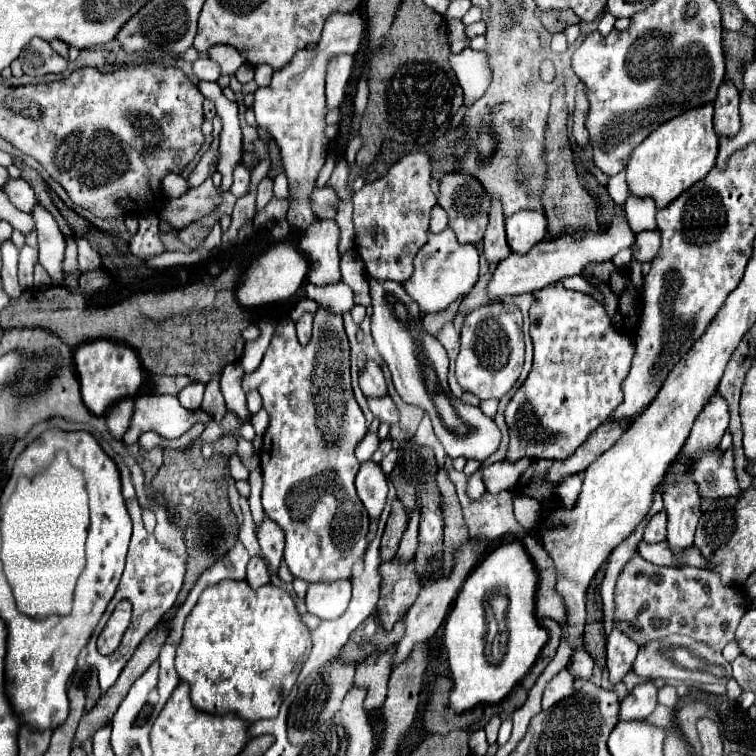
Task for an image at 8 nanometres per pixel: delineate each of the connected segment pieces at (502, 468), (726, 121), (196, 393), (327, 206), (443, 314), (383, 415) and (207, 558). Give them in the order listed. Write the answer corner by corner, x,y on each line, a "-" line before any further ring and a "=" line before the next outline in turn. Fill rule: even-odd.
524,457
520,461
500,461
500,463
494,463
494,465
488,465
482,469
482,479
484,479
484,485
486,485
486,491
488,493
500,493
500,491
510,491
520,475
530,467
532,459
=
722,83
714,101
714,129
720,137
732,137
740,131
740,93
732,83
=
192,383
192,385
188,385
188,393
180,393
178,399
180,399
182,407
186,407
194,413
202,405
202,395
204,395
204,383
=
316,189
312,193
312,211
318,215
318,219
334,219
336,215
336,193
332,189
=
456,299
456,303
452,303
452,307
448,307
448,311
440,311
436,315
426,315
424,317
424,329
430,333
430,335
438,335
438,331
456,317
458,313
458,307
460,307
460,301
462,299
=
382,395
382,397
366,397
370,411
374,413
376,419
386,421
388,425
398,421
398,409
394,405
394,401
390,399
390,395
=
232,435
220,439
210,459
202,457
200,447
202,443
192,445
188,451
164,449
164,465
160,467
158,475
152,481
154,491
164,491
168,499
168,511
174,513
188,541
188,571
184,587
178,595
180,603
188,595
190,587
196,583
196,577
210,565
214,565
222,555
226,555
238,537
238,523
230,509
224,485
224,459
236,451
236,439

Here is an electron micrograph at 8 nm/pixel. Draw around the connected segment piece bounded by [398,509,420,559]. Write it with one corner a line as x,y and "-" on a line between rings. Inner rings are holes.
416,509
412,515
410,515
410,521
408,521
408,527
402,535
402,541
400,541
400,549
398,549
398,555
402,559
414,555
416,551
416,543
418,543
418,523
420,523
420,511

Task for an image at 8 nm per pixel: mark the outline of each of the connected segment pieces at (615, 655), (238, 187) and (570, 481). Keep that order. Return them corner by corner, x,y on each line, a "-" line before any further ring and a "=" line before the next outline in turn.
614,627
606,639
606,665
610,671
610,681
620,681
632,669
636,653
636,643
=
238,165
234,169
234,185
232,185
232,193
236,197
244,197
248,191
250,191
250,177
252,177
252,171
244,165
=
572,475
572,477
566,477
560,485
558,485
558,497
560,497
560,503
564,507
574,507
578,495
580,495
580,489
582,489
582,477
580,475

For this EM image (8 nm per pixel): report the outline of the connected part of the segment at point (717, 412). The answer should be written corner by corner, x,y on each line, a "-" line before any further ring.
714,391
714,395
708,399
704,411
700,411
696,425
692,427
692,433
682,449
682,455
690,455
698,449
718,445
728,427
728,419
730,419
728,403
724,397
718,395
718,391

